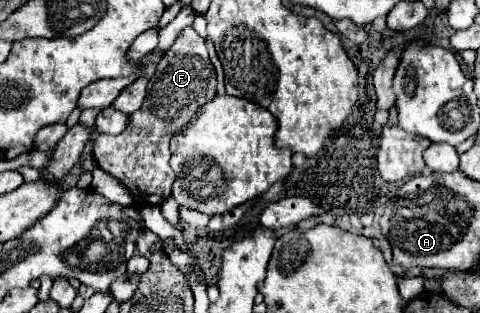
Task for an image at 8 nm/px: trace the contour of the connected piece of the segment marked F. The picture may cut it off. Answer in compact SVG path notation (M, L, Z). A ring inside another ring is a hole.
M188 25L178 35L174 45L166 51L162 61L158 63L156 75L148 83L148 93L146 93L144 105L136 113L130 115L130 125L120 135L98 135L96 137L92 153L94 153L98 167L104 169L106 173L110 173L112 177L116 177L120 183L124 183L128 187L130 195L134 197L134 203L140 203L140 205L160 205L160 203L164 203L164 199L170 197L170 187L174 183L174 171L170 167L168 141L178 129L182 129L186 125L186 121L192 119L192 115L196 113L198 107L206 105L214 97L216 97L216 75L214 75L214 67L208 59L206 43L194 31L194 27Z

